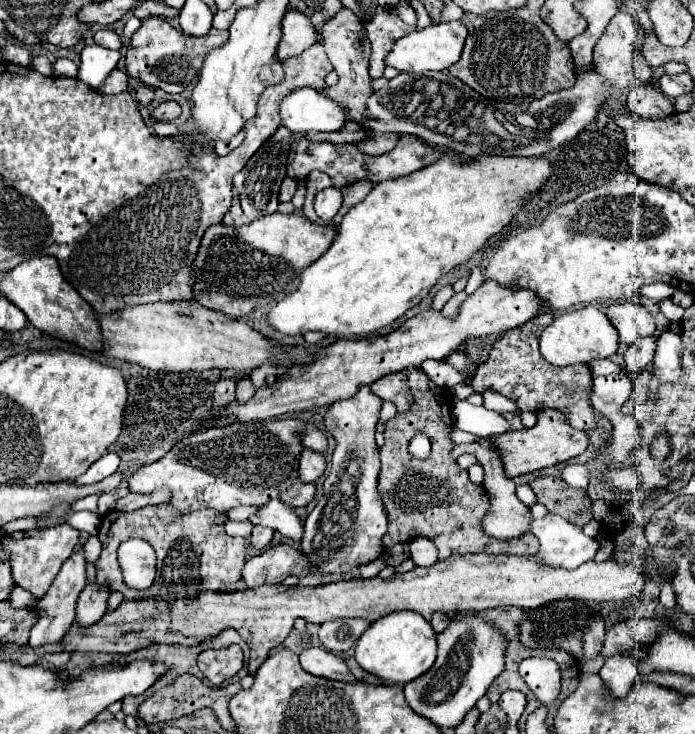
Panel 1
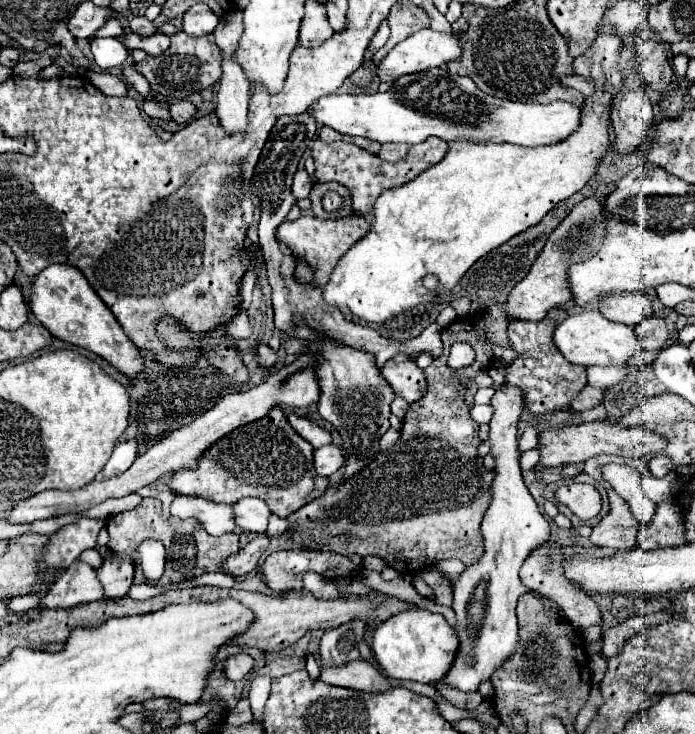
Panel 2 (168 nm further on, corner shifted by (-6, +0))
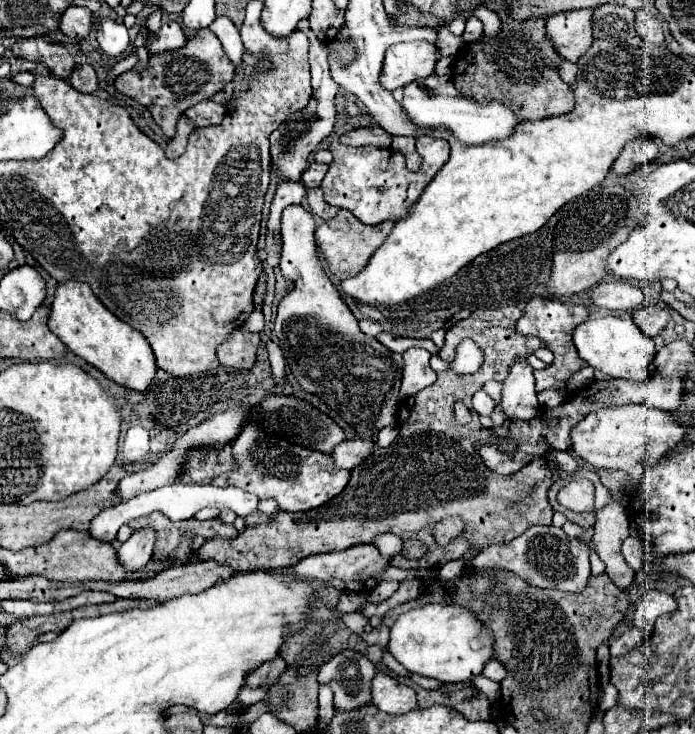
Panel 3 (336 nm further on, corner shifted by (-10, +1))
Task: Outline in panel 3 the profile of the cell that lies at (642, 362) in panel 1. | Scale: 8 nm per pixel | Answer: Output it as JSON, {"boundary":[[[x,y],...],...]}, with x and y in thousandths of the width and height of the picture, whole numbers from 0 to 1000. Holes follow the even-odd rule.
{"boundary":[[[928,416],[925,421],[919,421],[917,426],[911,426],[914,440],[937,459],[942,462],[960,443],[960,437],[965,435],[965,426],[945,418],[945,416]]]}

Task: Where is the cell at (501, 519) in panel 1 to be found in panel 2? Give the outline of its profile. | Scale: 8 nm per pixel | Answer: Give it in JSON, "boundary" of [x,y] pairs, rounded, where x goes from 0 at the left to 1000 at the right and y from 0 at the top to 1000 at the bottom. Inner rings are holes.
{"boundary":[[[721,523],[718,526],[718,531],[712,534],[712,540],[706,542],[706,553],[709,553],[709,569],[706,569],[706,591],[704,591],[704,597],[706,597],[706,619],[712,621],[712,643],[715,643],[715,649],[712,649],[712,654],[709,654],[709,684],[706,684],[706,689],[704,689],[704,695],[701,695],[701,700],[698,700],[698,706],[695,706],[695,714],[692,714],[692,725],[695,725],[695,733],[698,733],[698,752],[695,752],[695,757],[689,760],[689,766],[686,768],[681,768],[681,771],[675,771],[675,774],[669,774],[669,779],[655,790],[655,796],[652,796],[652,804],[655,804],[655,815],[652,815],[652,831],[655,831],[655,837],[658,837],[658,856],[655,856],[655,861],[658,861],[658,866],[660,866],[660,888],[658,888],[658,896],[655,896],[655,902],[652,902],[652,907],[649,907],[649,913],[646,913],[646,918],[640,921],[640,926],[637,929],[643,929],[643,932],[649,932],[649,935],[655,935],[655,937],[660,937],[660,940],[666,940],[666,943],[681,943],[681,940],[686,940],[689,937],[689,932],[695,929],[695,926],[701,926],[701,924],[706,924],[706,918],[709,918],[709,913],[712,910],[718,910],[718,905],[729,896],[729,894],[735,894],[741,886],[744,886],[744,880],[747,880],[747,864],[744,864],[744,839],[741,839],[741,826],[744,826],[744,817],[747,817],[747,812],[753,809],[753,807],[767,807],[774,815],[778,815],[778,819],[783,823],[784,835],[787,839],[796,843],[804,843],[810,841],[810,834],[807,830],[799,823],[799,820],[784,815],[784,812],[770,807],[768,804],[761,804],[755,801],[753,796],[750,796],[750,790],[747,790],[747,774],[750,774],[750,768],[753,768],[753,763],[761,757],[761,752],[767,749],[767,747],[773,747],[773,744],[778,744],[781,738],[787,738],[790,733],[793,733],[793,719],[790,719],[790,711],[781,706],[781,700],[776,698],[776,692],[773,692],[773,687],[770,687],[770,681],[767,681],[767,676],[761,673],[761,668],[758,668],[758,662],[755,662],[755,657],[753,657],[753,651],[750,651],[750,640],[747,640],[747,616],[744,616],[744,578],[747,578],[747,569],[750,569],[750,561],[755,559],[753,556],[753,534],[747,534],[747,529],[735,529],[732,523]]]}

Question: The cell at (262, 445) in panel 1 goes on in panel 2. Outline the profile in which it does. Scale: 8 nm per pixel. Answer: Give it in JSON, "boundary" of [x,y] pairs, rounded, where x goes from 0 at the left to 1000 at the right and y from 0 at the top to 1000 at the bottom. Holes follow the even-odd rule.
{"boundary":[[[396,553],[381,569],[353,578],[309,602],[292,619],[281,640],[252,643],[240,651],[240,662],[252,670],[318,687],[335,687],[353,676],[367,676],[381,681],[393,700],[413,706],[450,678],[459,678],[473,662],[473,651],[453,649],[450,608],[422,589],[407,559]]]}

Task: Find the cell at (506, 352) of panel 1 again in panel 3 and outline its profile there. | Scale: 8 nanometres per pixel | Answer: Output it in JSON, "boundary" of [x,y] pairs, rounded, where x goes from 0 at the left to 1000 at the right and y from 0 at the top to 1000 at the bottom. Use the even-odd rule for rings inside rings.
{"boundary":[[[770,405],[764,407],[764,413],[758,413],[750,435],[744,437],[741,443],[741,451],[750,454],[750,456],[767,456],[767,459],[776,459],[790,475],[793,481],[799,484],[796,495],[787,497],[784,503],[778,505],[767,505],[770,511],[770,519],[773,519],[773,535],[784,533],[784,530],[810,530],[819,519],[819,514],[824,508],[830,508],[842,495],[839,489],[833,489],[830,478],[827,478],[827,470],[822,467],[822,451],[839,440],[845,435],[845,421],[839,416],[824,416],[824,413],[807,413],[801,407],[781,407],[781,405]]]}

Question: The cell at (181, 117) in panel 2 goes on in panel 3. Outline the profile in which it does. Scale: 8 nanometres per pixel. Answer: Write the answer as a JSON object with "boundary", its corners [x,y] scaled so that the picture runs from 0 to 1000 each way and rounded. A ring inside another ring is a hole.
{"boundary":[[[289,138],[278,146],[272,146],[266,151],[266,159],[272,159],[283,173],[295,173],[295,170],[309,170],[315,168],[315,162],[324,157],[327,146],[306,140],[306,138]]]}

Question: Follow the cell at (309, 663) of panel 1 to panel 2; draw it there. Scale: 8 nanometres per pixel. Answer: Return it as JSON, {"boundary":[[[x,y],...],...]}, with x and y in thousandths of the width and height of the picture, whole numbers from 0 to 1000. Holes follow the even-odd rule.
{"boundary":[[[511,899],[491,910],[465,910],[462,924],[465,929],[479,935],[494,935],[534,946],[565,937],[565,932],[560,932],[560,926],[528,899]]]}

